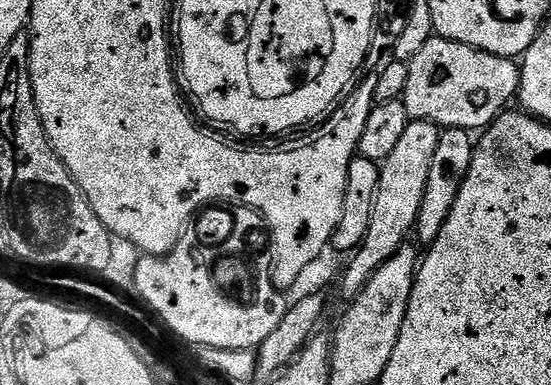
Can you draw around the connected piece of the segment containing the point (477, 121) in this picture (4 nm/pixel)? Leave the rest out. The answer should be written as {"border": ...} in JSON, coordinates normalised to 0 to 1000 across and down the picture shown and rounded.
{"border":[[[791,91],[740,161],[740,174],[731,255],[739,299],[753,314],[780,314],[802,338],[886,335],[898,306],[918,291],[917,270],[929,252],[933,260],[946,229],[946,174],[933,151],[891,143]]]}

